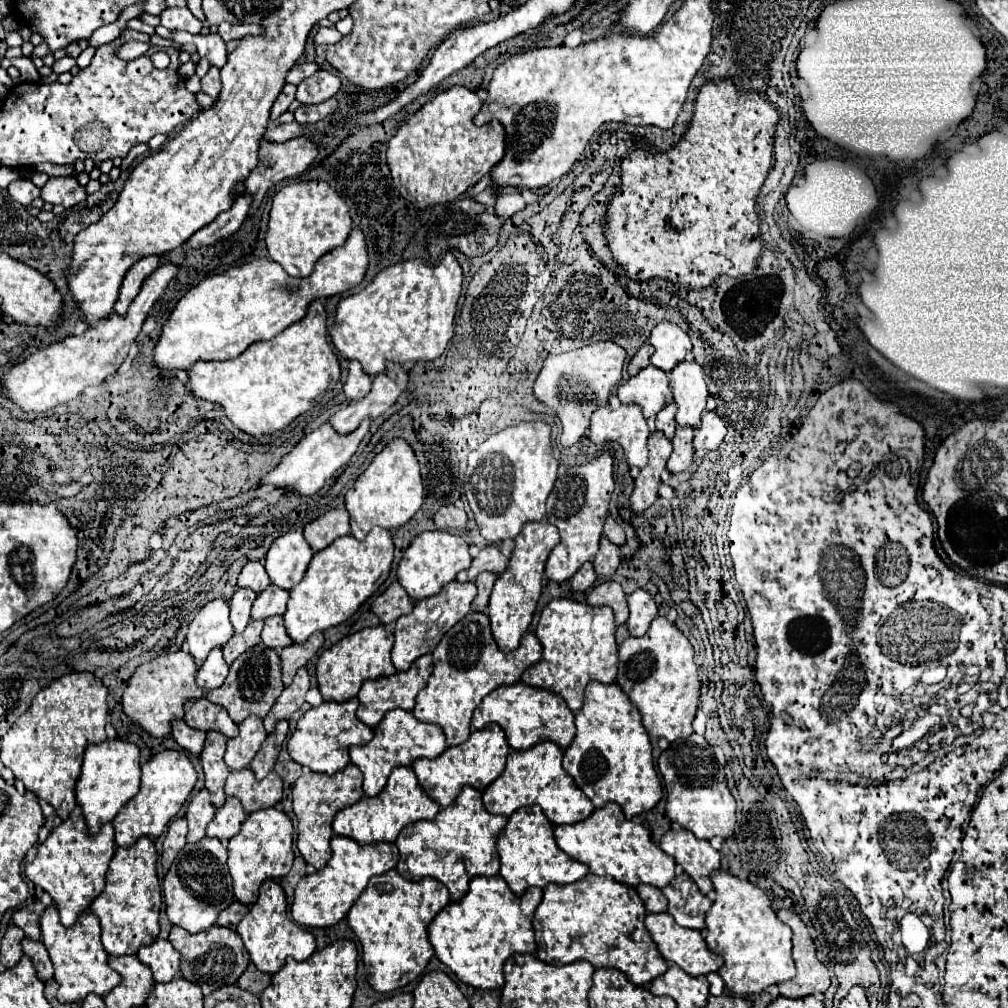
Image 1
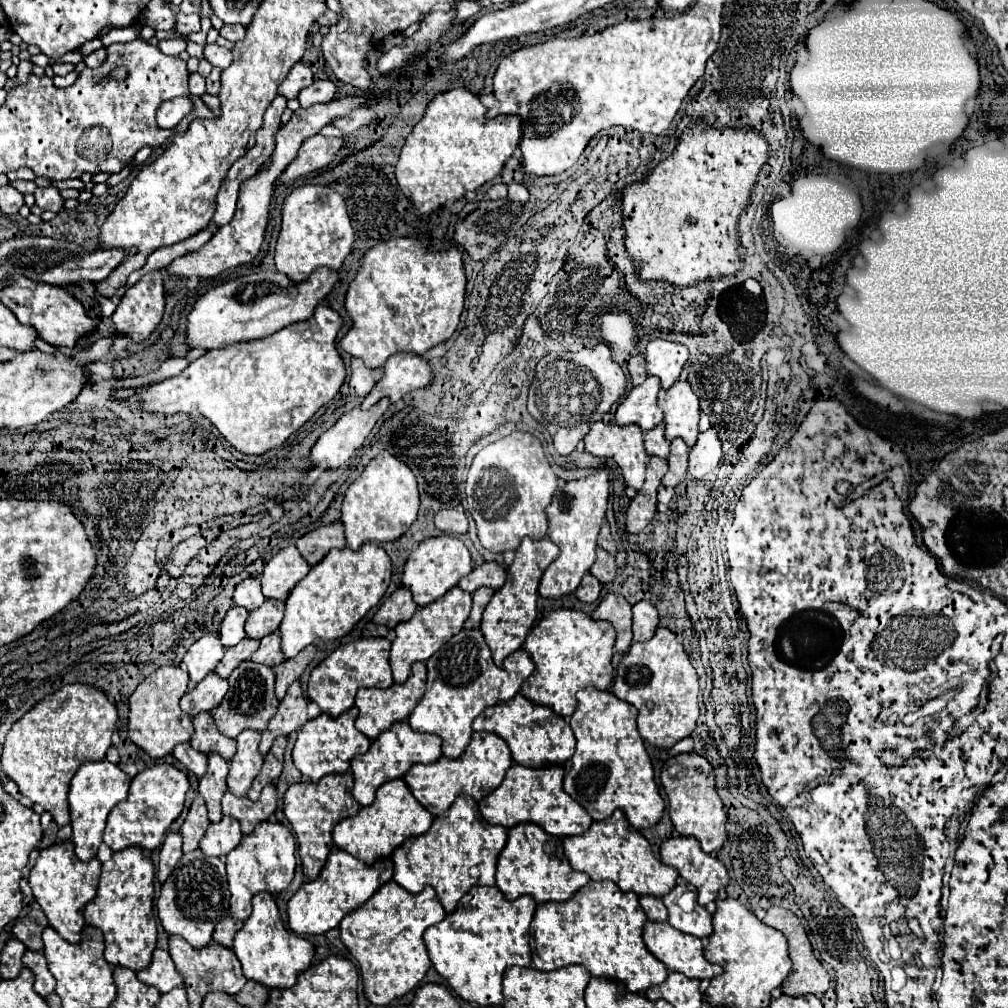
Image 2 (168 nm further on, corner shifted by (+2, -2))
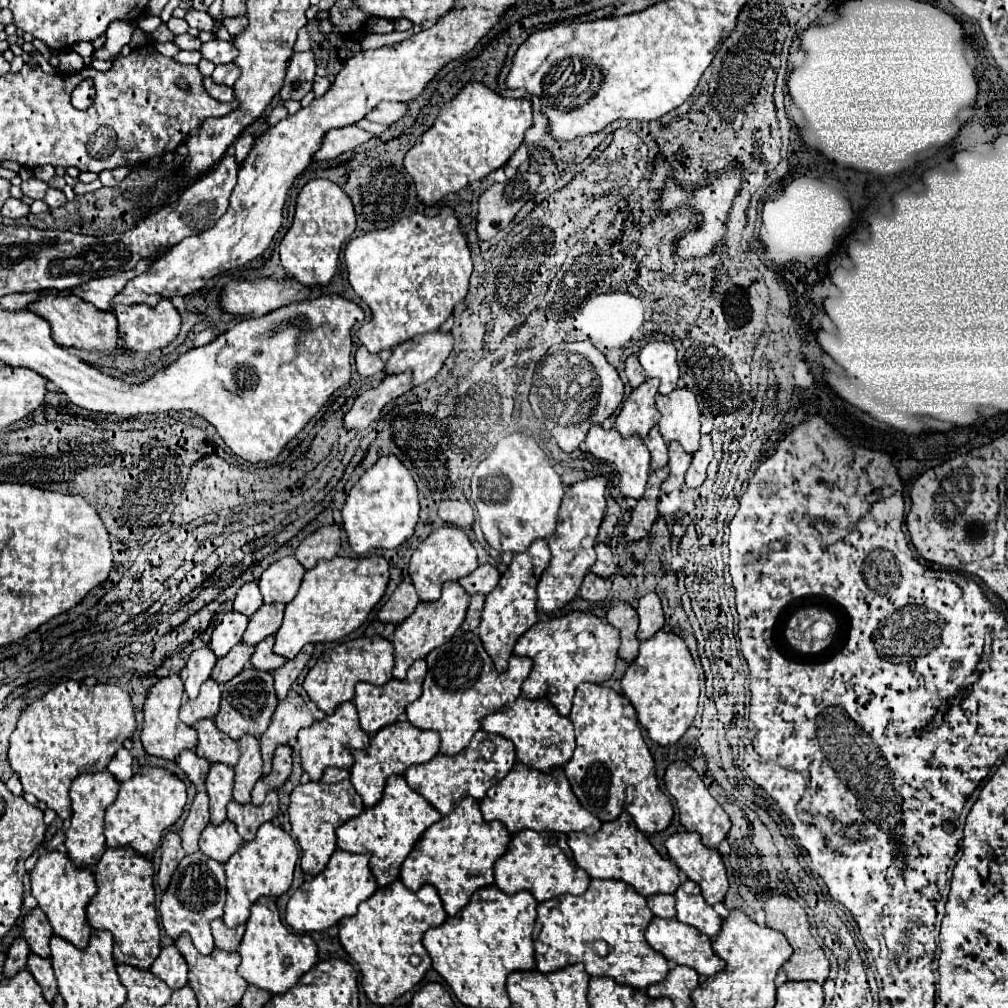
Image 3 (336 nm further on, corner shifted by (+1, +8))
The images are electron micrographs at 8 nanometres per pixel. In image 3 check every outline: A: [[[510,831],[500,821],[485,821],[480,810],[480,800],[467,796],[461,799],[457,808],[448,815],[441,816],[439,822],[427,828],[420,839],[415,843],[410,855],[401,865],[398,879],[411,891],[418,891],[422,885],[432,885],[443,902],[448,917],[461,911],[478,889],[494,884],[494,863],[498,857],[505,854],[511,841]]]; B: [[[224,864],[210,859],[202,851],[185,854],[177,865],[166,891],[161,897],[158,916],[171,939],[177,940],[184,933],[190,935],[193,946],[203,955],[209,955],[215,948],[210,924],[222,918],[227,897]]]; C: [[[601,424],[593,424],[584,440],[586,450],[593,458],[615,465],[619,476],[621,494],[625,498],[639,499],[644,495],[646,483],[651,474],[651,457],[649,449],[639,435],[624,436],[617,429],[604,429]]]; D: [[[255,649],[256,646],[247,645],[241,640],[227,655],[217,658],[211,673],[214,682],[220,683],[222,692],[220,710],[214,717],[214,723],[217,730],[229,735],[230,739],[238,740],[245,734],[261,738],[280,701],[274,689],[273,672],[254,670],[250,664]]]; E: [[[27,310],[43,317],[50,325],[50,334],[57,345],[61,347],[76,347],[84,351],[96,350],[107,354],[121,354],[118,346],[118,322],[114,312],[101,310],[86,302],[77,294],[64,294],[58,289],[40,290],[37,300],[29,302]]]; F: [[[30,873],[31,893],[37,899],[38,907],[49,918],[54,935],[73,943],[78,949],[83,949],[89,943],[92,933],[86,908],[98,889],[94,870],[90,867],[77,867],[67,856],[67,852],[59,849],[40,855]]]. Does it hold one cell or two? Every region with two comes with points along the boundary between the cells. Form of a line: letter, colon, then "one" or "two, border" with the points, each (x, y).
A: one
B: one
C: one
D: two, border (249, 664), (229, 680), (220, 684)
E: one
F: one

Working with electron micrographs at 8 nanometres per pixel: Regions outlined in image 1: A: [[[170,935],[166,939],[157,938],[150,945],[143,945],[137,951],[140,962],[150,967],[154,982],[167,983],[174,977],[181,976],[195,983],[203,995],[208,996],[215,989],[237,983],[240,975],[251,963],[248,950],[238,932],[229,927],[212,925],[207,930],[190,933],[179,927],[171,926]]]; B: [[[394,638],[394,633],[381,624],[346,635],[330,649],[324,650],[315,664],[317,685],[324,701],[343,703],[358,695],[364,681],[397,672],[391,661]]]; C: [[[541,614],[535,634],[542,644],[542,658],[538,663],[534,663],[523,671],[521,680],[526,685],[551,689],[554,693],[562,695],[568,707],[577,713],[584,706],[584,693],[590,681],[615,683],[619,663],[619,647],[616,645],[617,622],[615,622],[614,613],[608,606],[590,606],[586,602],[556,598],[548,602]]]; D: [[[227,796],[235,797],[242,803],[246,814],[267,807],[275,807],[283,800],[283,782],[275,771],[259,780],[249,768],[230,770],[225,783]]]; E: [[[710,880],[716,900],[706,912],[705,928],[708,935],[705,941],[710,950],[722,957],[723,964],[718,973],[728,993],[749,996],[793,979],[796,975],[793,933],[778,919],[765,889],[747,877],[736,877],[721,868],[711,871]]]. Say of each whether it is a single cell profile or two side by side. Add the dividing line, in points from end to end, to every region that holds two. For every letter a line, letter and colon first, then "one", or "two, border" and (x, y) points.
A: two, border (166, 940), (179, 953), (180, 974)
B: one
C: one
D: one
E: one

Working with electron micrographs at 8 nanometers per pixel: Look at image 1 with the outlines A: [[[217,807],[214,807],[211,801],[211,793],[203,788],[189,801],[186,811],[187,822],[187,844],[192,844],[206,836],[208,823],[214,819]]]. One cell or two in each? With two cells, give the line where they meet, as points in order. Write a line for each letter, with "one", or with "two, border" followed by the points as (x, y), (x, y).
A: one

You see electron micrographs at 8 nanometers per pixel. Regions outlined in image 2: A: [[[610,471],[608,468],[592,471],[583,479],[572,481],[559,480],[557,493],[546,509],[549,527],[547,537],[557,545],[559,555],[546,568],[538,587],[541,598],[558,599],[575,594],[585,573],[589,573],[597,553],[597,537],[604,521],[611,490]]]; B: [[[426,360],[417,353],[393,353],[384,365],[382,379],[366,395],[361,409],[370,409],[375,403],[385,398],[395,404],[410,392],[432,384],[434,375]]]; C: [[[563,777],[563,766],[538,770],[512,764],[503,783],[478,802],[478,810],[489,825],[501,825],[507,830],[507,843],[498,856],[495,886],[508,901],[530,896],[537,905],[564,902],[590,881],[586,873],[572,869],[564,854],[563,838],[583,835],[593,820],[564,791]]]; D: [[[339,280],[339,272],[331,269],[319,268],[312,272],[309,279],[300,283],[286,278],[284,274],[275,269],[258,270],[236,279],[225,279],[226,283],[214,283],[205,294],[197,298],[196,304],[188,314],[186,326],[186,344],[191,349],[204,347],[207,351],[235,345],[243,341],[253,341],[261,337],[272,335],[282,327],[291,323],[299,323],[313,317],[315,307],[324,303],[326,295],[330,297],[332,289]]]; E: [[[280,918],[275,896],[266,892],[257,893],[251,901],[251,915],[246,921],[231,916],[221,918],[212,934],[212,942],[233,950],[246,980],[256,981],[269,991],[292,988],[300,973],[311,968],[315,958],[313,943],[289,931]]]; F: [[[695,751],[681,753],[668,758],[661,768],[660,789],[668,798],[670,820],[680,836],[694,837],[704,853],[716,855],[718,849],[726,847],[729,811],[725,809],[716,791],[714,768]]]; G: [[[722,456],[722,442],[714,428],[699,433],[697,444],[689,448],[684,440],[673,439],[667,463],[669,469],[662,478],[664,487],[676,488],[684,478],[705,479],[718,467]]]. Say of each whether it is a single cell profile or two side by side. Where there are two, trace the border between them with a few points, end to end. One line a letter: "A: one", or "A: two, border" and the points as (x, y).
A: one
B: one
C: two, border (507, 830), (521, 822), (533, 822), (545, 832), (562, 838)
D: one
E: two, border (243, 921), (242, 926), (233, 938), (231, 948)
F: one
G: two, border (689, 448), (688, 463), (687, 477)

